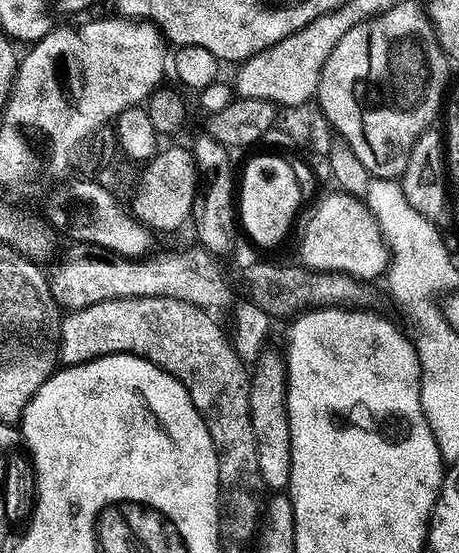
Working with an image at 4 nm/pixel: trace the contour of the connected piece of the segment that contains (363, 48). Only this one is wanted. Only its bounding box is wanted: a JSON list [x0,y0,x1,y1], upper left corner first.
[314,21,382,170]

